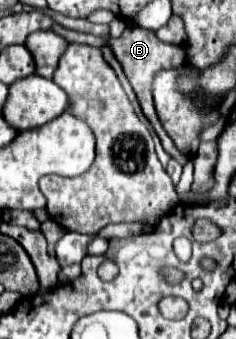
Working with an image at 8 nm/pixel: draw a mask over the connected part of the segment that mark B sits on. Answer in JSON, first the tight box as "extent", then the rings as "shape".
{"extent":[52,23,190,165],"shape":[[[58,23],[52,25],[52,31],[58,33],[60,37],[64,37],[68,43],[80,43],[80,45],[90,45],[90,47],[100,47],[100,49],[108,45],[108,47],[112,49],[114,57],[118,59],[118,63],[122,65],[124,75],[126,75],[126,79],[130,81],[132,91],[136,93],[136,99],[138,99],[138,103],[140,103],[140,107],[142,107],[142,113],[146,115],[146,119],[148,119],[150,125],[154,127],[156,135],[160,137],[164,151],[166,151],[172,159],[176,159],[180,165],[186,165],[186,163],[190,161],[184,153],[178,153],[176,145],[170,141],[170,137],[166,137],[166,131],[162,129],[162,125],[160,125],[160,121],[158,121],[158,115],[156,115],[156,111],[154,111],[154,101],[152,101],[152,79],[154,79],[154,75],[156,75],[158,71],[162,71],[162,69],[178,69],[178,67],[182,67],[182,65],[186,63],[186,49],[184,49],[182,45],[164,43],[164,41],[160,41],[160,39],[156,37],[154,31],[144,29],[144,27],[138,27],[138,25],[128,25],[128,27],[124,29],[124,33],[122,33],[118,39],[114,39],[114,37],[106,37],[106,39],[104,39],[104,37],[94,37],[94,35],[88,35],[88,33],[70,31],[70,29],[64,29],[64,27],[58,25]]]}

